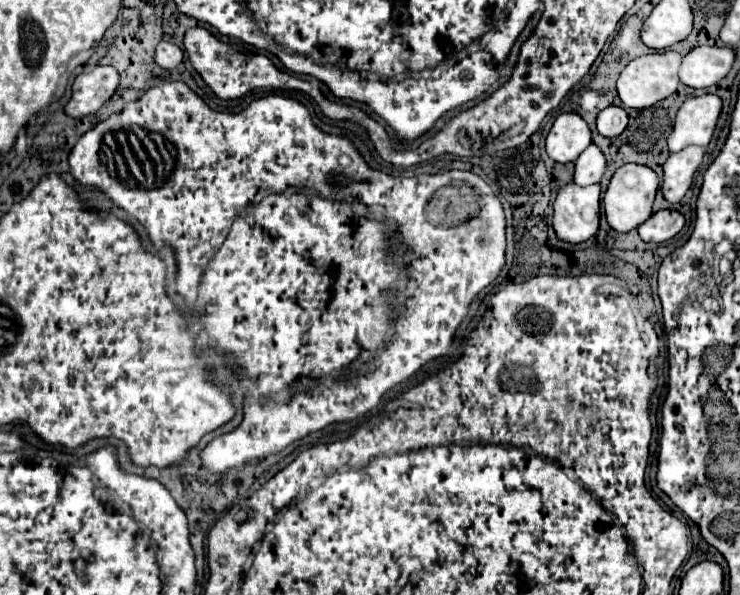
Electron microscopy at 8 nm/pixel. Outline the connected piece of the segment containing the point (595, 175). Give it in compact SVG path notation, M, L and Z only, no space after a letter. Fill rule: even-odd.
M590 144L576 160L574 182L580 186L596 184L596 182L600 182L604 170L606 170L606 158L604 158L602 150L596 144Z

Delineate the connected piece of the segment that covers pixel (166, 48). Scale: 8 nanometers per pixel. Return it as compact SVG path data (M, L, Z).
M162 40L162 42L158 44L156 56L154 56L156 64L162 66L162 68L166 68L166 70L176 68L176 66L182 62L182 58L184 58L184 52L182 52L176 44L166 42L166 40Z

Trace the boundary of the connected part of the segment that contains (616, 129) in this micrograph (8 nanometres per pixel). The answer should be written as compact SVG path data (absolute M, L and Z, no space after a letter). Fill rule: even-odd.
M608 106L598 114L596 122L598 122L598 132L602 136L614 138L614 136L622 134L624 128L628 126L628 114L620 106Z

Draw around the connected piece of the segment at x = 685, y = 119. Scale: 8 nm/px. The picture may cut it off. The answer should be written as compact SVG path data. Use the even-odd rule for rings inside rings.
M702 94L688 98L676 114L674 130L668 138L670 152L678 152L690 144L708 146L720 112L722 112L722 100L716 94Z

